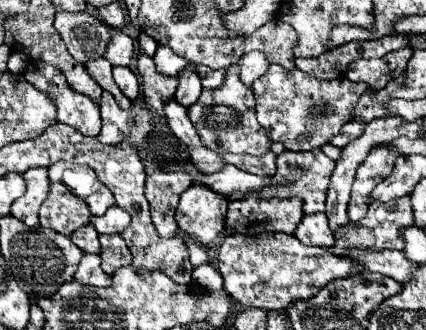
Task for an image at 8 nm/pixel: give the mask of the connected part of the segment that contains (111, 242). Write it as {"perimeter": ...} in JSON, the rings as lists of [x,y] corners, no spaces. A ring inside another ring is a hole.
{"perimeter":[[[99,235],[101,241],[101,267],[107,275],[113,275],[117,269],[131,265],[131,253],[121,235]]]}

